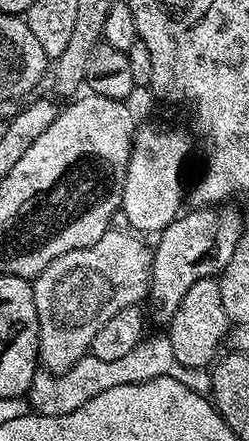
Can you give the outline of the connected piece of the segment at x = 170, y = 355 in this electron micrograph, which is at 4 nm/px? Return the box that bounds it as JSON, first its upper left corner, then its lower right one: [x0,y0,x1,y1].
[28,333,211,417]

